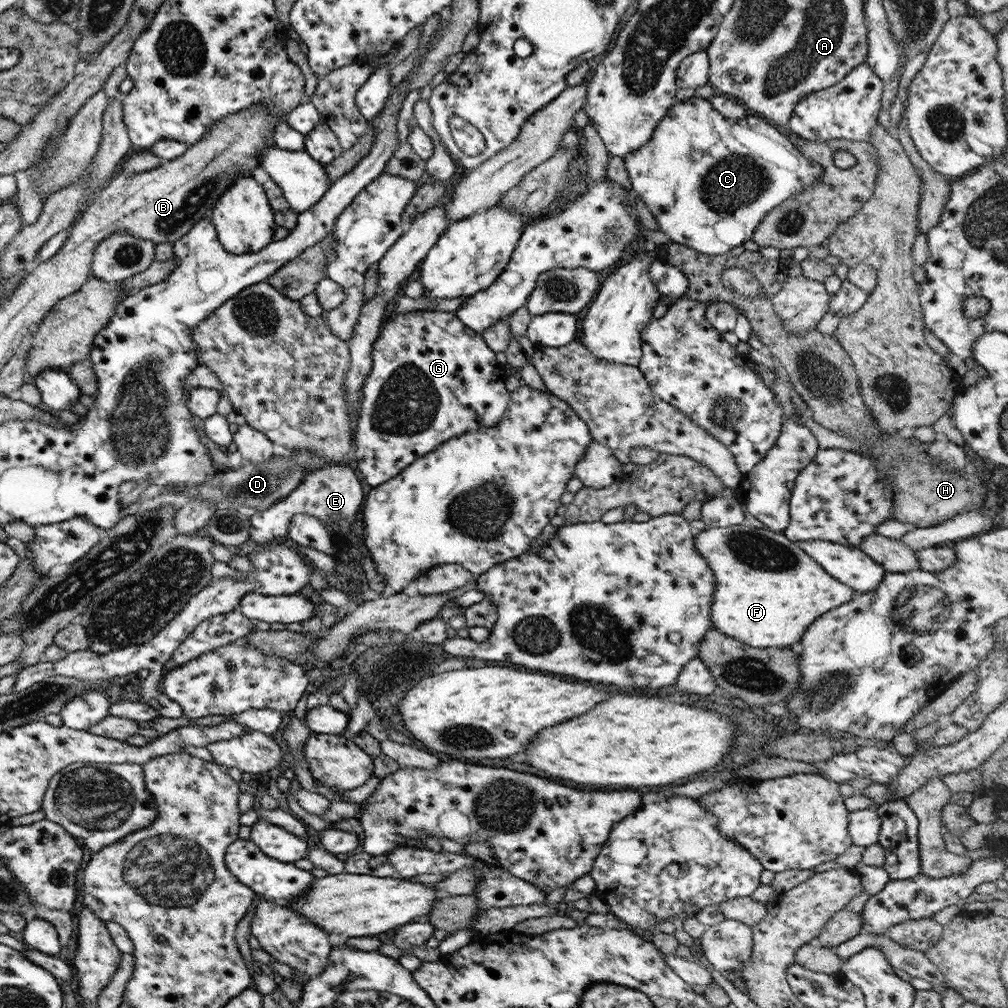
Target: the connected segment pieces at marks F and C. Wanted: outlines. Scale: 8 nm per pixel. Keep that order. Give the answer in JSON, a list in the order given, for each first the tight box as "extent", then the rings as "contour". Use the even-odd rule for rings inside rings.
[{"extent":[694,524,857,647],"contour":[[[743,524],[726,527],[705,527],[694,532],[694,549],[711,569],[715,590],[709,606],[709,622],[715,631],[737,639],[743,644],[757,647],[789,647],[800,640],[811,622],[821,614],[845,604],[857,592],[829,576],[797,542],[791,542],[781,532],[754,528]]]},{"extent":[624,95,821,255],"contour":[[[689,95],[686,100],[676,100],[669,109],[665,112],[663,119],[657,123],[651,139],[643,147],[637,148],[637,150],[629,152],[624,160],[625,172],[629,178],[632,193],[637,194],[639,198],[644,202],[649,212],[653,215],[653,218],[658,224],[658,228],[661,232],[664,232],[671,243],[676,243],[691,250],[699,252],[703,255],[723,255],[730,253],[735,246],[741,246],[743,242],[750,240],[753,230],[757,226],[757,223],[767,214],[774,213],[777,205],[780,205],[783,201],[787,201],[789,197],[792,197],[795,193],[801,193],[805,188],[809,188],[811,184],[815,184],[815,180],[821,176],[821,168],[818,164],[809,162],[805,159],[799,151],[793,147],[793,144],[786,138],[785,135],[779,134],[777,130],[766,121],[760,120],[754,114],[748,114],[747,118],[743,120],[729,120],[723,118],[717,111],[713,111],[711,103],[708,99],[702,99],[696,95]]]}]

